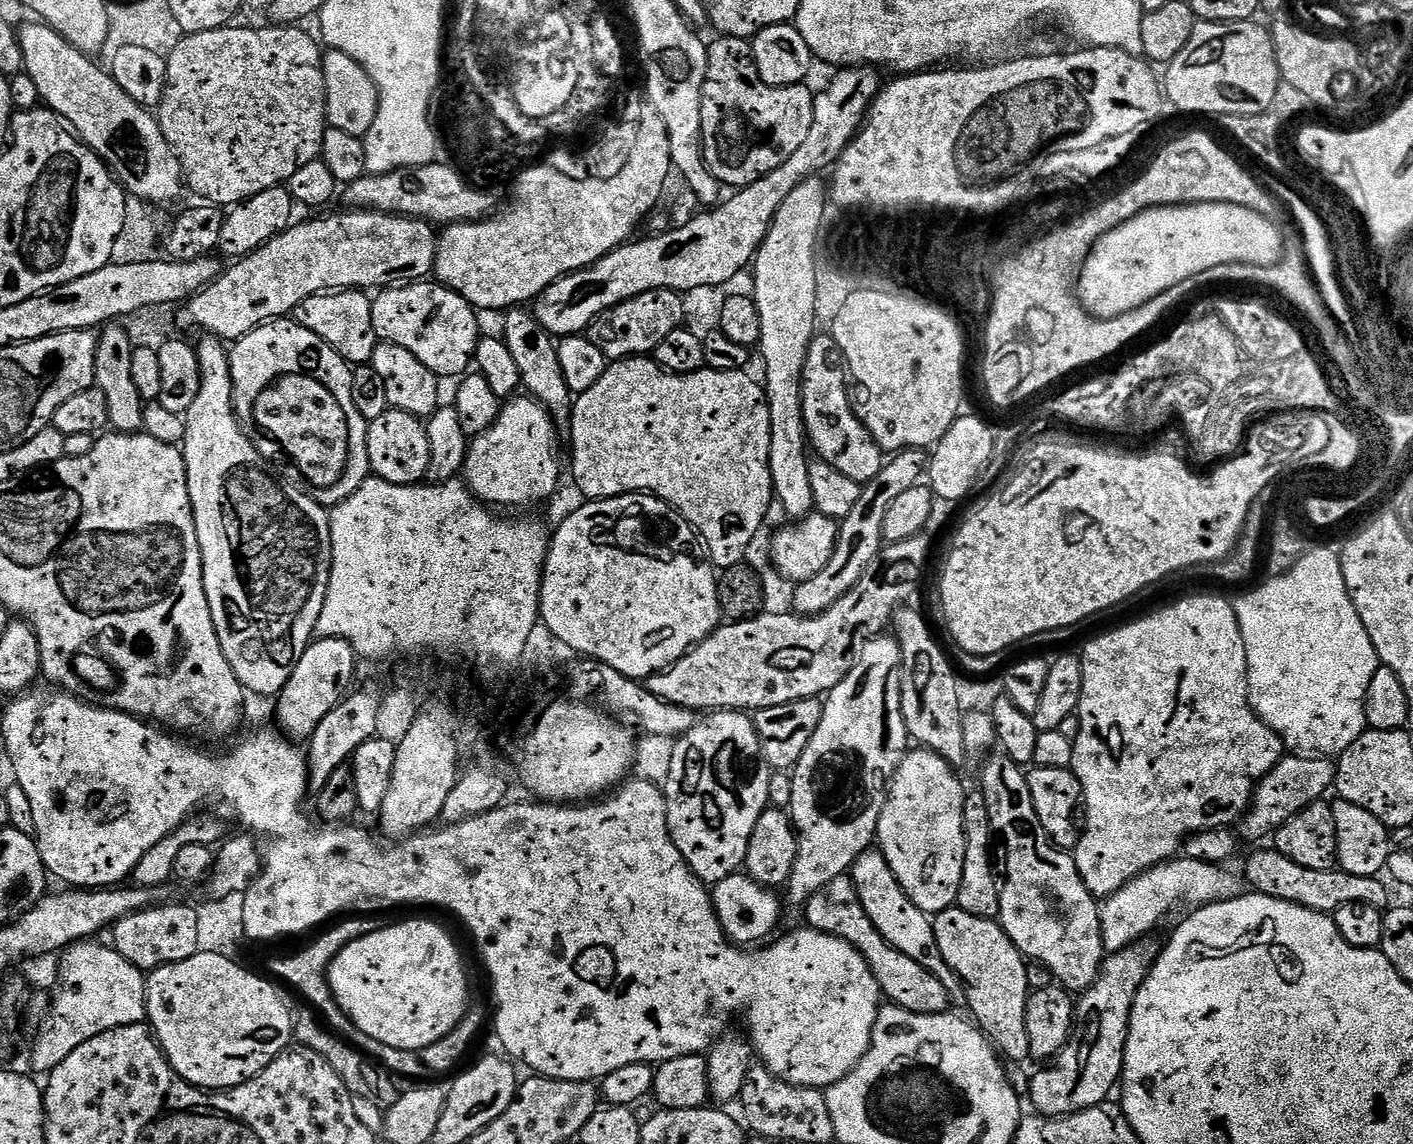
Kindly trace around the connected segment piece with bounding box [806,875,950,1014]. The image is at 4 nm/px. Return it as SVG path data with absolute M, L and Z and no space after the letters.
M847 875L834 878L834 882L822 886L818 894L811 896L806 905L807 912L807 927L831 936L841 936L843 940L850 942L850 946L860 951L874 978L878 978L878 986L885 1001L914 1014L942 1014L949 1011L946 986L942 986L942 982L938 982L938 978L934 978L930 970L918 966L914 958L906 958L902 950L894 950L894 946L890 946L890 942L886 942L886 938L878 934L874 922L870 922L870 914L866 914L862 906L862 898L858 898L854 882Z

